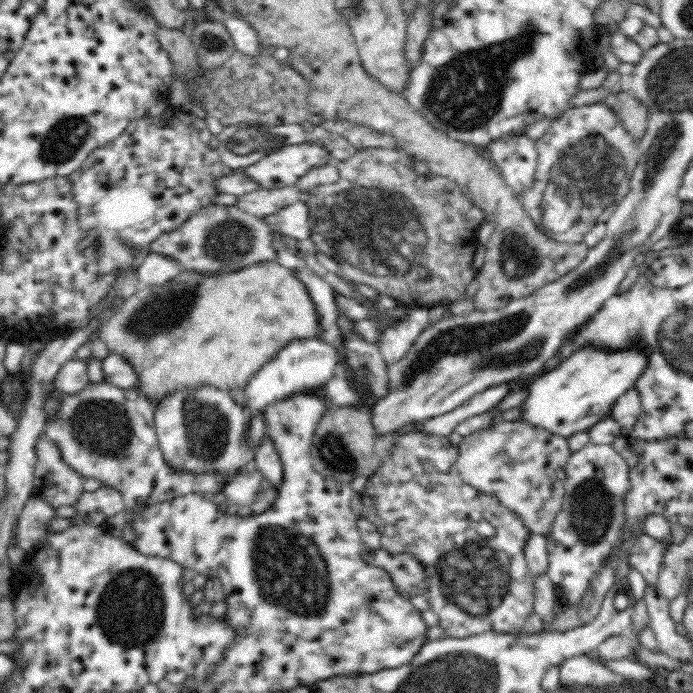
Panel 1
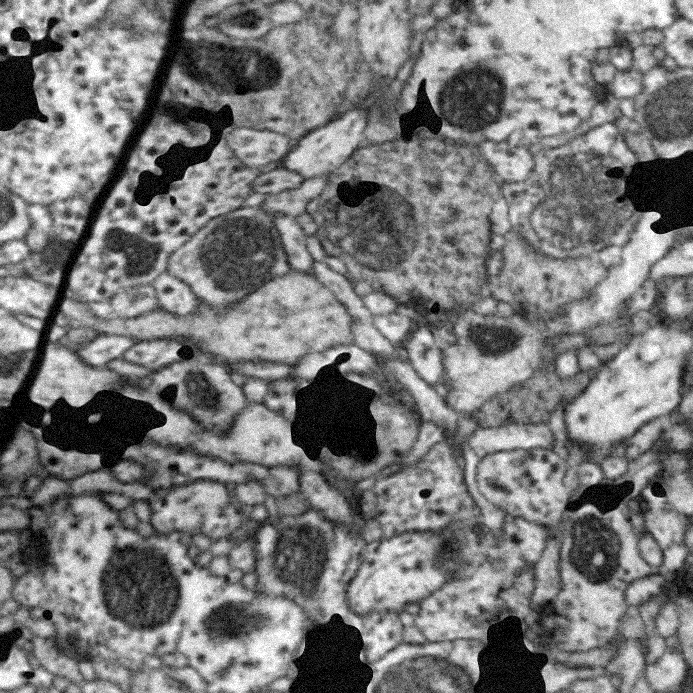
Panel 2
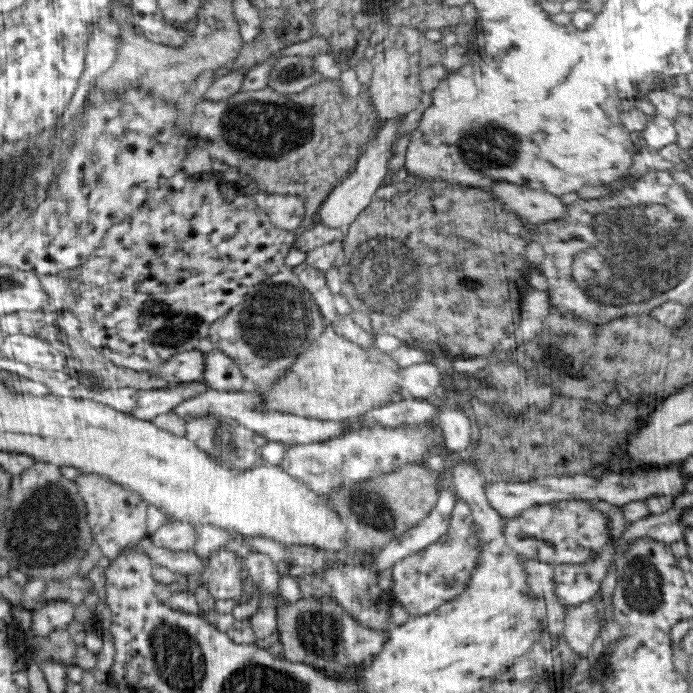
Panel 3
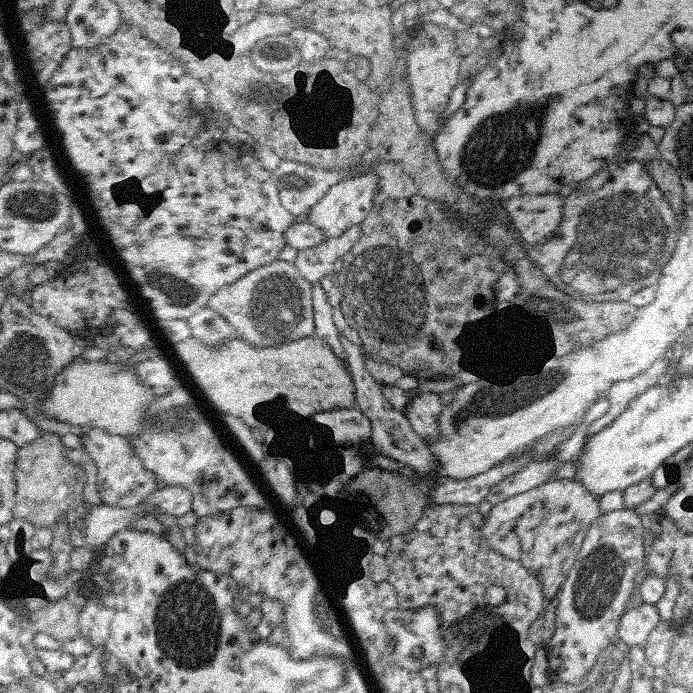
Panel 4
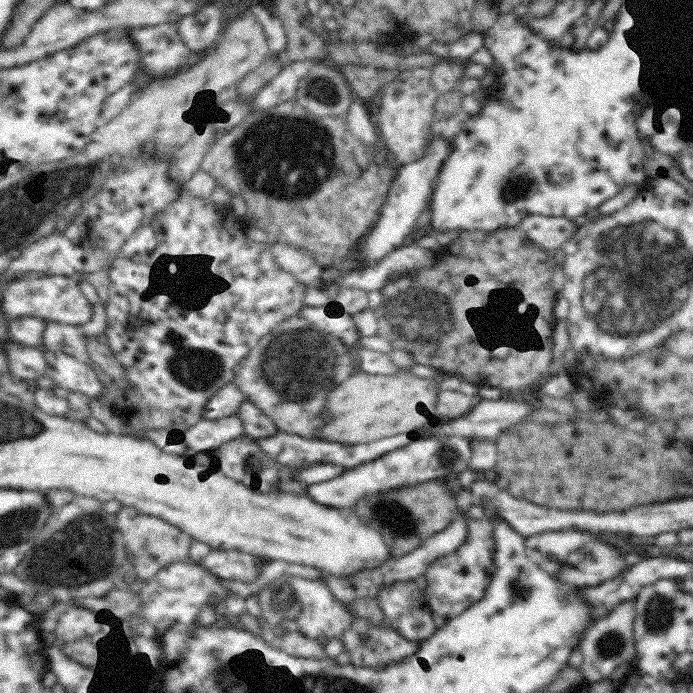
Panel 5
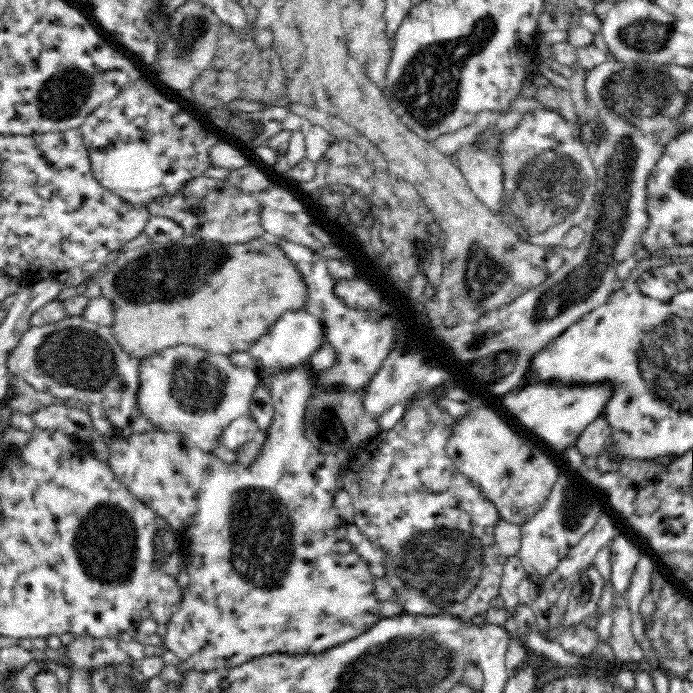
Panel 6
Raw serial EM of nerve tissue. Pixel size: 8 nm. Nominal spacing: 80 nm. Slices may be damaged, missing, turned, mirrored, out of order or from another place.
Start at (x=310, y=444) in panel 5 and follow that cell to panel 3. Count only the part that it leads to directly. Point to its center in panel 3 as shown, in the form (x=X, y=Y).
(x=248, y=406)

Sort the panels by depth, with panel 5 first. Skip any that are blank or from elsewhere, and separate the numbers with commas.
5, 3, 2, 4, 1, 6

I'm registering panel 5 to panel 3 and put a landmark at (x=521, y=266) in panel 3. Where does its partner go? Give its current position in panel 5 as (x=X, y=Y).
(x=547, y=299)

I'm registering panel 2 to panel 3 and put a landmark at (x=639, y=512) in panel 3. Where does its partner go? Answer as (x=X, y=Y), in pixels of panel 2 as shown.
(x=599, y=475)

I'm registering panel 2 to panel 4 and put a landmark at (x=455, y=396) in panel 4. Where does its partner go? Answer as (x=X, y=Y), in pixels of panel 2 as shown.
(x=446, y=329)

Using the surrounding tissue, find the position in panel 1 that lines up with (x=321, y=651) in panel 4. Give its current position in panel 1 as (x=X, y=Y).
(x=265, y=613)

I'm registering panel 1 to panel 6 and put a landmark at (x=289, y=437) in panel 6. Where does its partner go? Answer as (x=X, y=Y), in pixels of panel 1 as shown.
(x=295, y=472)

